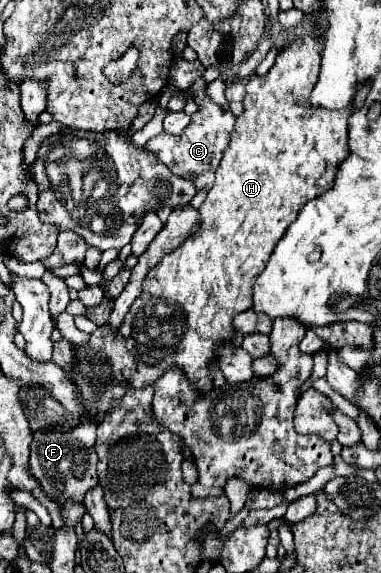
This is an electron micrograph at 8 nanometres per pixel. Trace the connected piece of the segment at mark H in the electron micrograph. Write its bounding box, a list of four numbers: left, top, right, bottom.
[70,35,350,421]

